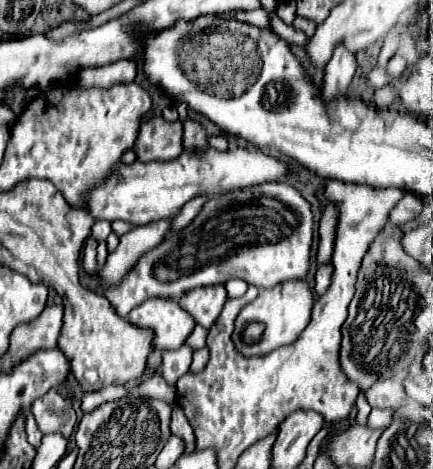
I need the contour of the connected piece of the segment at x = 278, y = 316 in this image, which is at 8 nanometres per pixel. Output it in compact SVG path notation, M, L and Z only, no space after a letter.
M288 280L274 288L260 290L258 298L242 308L236 318L236 328L232 334L232 342L238 352L244 356L264 356L272 350L292 344L298 340L300 332L310 322L310 312L314 306L314 292L310 290L306 280Z

